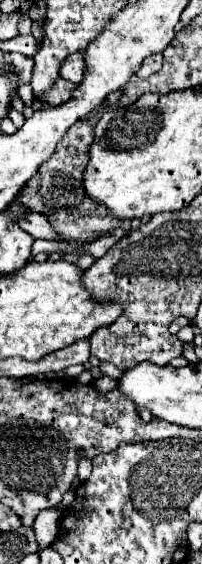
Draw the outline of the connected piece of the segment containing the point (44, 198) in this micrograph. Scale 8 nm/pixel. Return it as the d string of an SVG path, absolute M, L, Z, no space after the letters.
M87 119L75 123L67 131L65 139L57 145L55 153L39 167L39 171L37 171L39 179L35 179L35 181L31 179L19 195L19 201L23 201L23 207L27 207L29 211L35 211L35 213L41 213L49 219L49 223L53 225L57 235L61 235L59 241L63 241L63 243L85 245L85 243L99 239L109 229L119 227L123 223L121 219L113 219L113 215L109 215L109 209L105 205L93 203L93 199L89 199L89 195L85 195L83 173L89 163L89 147L93 143L93 127L95 125L89 123Z

